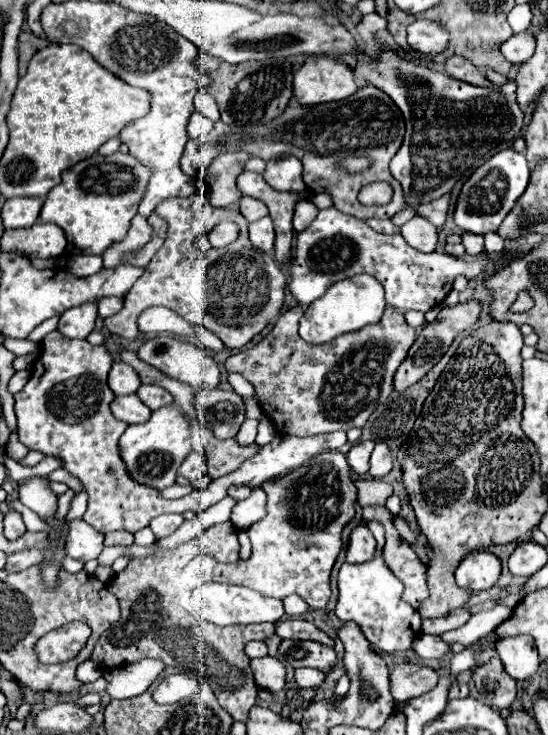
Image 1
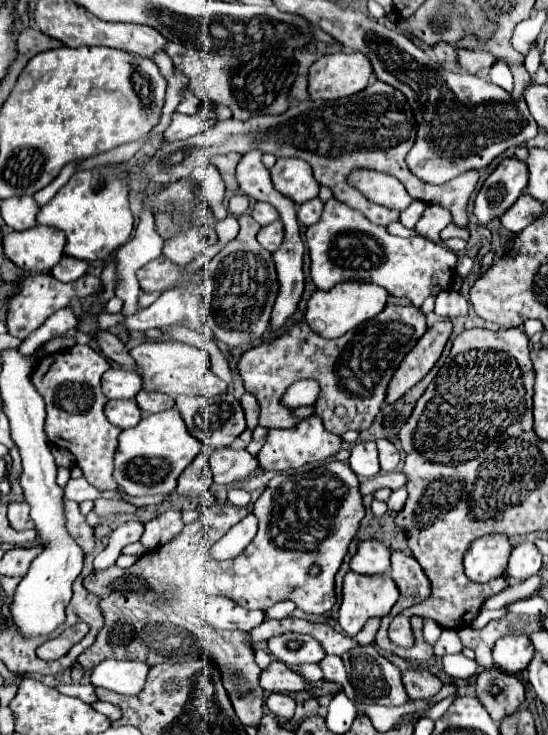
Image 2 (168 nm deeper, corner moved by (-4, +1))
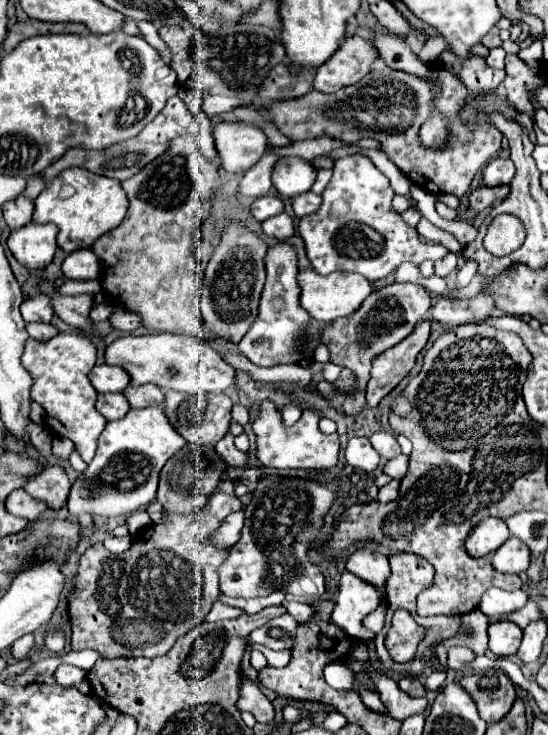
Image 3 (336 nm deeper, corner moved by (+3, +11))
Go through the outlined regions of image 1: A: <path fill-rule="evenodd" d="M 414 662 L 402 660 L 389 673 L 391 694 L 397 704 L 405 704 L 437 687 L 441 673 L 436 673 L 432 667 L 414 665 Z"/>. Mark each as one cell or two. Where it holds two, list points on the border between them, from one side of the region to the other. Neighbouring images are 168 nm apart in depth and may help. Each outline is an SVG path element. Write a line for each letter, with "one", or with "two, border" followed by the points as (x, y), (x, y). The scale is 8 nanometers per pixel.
A: one

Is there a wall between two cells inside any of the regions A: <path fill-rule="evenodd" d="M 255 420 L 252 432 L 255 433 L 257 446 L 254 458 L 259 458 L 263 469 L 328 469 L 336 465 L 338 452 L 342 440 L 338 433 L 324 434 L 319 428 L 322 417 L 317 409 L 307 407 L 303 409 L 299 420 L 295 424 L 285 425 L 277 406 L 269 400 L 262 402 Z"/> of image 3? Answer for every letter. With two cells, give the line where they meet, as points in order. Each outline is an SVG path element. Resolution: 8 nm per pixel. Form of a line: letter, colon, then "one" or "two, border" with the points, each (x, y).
A: one

